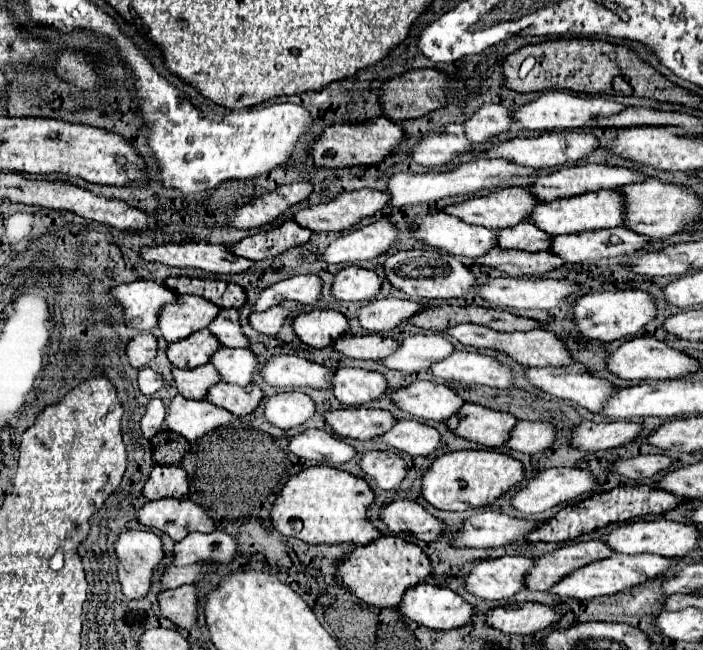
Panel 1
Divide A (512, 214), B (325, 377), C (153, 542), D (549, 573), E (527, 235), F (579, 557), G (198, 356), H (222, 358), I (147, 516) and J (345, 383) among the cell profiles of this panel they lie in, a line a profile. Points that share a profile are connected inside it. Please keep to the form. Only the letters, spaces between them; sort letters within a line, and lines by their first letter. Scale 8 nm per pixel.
A
B
C
D F
E
G
H
I
J

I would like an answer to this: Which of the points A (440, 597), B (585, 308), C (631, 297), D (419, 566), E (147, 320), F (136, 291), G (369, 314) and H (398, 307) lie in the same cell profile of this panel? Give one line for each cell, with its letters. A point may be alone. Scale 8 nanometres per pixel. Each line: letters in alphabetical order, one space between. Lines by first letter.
A
B C
D
E F
G H

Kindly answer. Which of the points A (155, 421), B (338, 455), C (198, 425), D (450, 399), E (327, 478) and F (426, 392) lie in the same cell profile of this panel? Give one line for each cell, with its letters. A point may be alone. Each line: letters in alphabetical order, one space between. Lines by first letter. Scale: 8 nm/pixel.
A
B
C
D F
E

